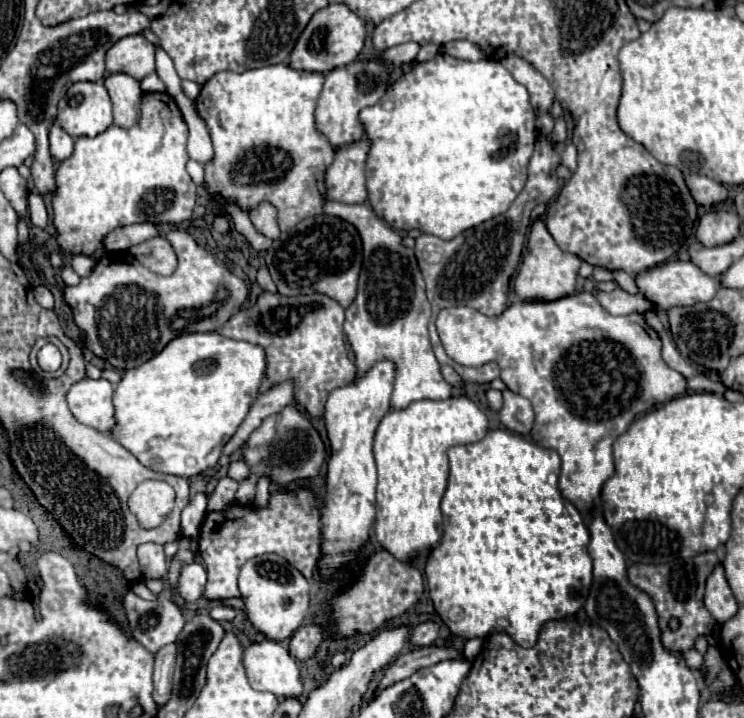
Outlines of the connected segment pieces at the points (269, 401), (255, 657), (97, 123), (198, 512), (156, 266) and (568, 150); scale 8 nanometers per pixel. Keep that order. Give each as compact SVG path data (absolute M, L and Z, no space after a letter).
M284 381L284 383L280 383L280 385L270 387L270 391L262 393L262 395L254 401L254 405L250 407L250 411L248 411L246 419L242 421L240 429L238 429L238 431L234 433L234 437L226 443L226 447L224 447L222 453L224 453L224 455L232 455L236 449L240 449L240 447L248 441L250 433L252 433L266 417L280 413L280 409L284 409L284 407L290 405L292 401L294 401L294 397L292 397L292 383L290 383L290 381Z
M264 639L244 649L242 665L256 691L270 691L280 699L300 697L300 671L286 645Z
M102 81L72 85L58 103L58 123L70 137L96 137L112 125L112 103Z
M198 493L190 499L190 503L184 507L182 511L182 531L186 535L198 535L200 523L204 519L206 513L206 505L208 505L208 493Z
M154 237L150 241L144 241L140 245L134 245L128 249L146 269L152 269L152 273L158 275L172 275L178 261L172 245L166 237Z
M570 143L562 149L562 163L570 169L570 171L576 171L576 147Z

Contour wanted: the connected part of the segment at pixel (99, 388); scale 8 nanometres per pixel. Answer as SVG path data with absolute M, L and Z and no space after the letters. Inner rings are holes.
M84 377L68 389L66 399L72 415L80 423L108 433L110 427L114 427L112 393L114 387L106 379Z

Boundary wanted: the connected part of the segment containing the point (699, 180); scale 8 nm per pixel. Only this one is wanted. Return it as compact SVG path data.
M688 175L686 185L694 197L694 201L702 207L712 207L722 203L728 197L728 191L718 181L704 175Z

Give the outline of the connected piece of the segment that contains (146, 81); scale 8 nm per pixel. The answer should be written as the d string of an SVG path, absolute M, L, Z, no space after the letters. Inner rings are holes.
M150 73L148 77L144 77L142 81L140 81L140 87L142 87L142 91L144 93L162 93L162 91L166 91L166 87L164 87L164 83L160 81L160 77L156 75L156 73Z

